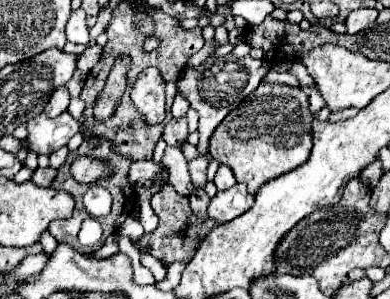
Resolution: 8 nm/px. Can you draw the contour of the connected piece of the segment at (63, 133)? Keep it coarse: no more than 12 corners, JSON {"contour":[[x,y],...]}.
{"contour":[[64,111],[50,119],[40,113],[26,123],[28,149],[52,155],[78,133]]}

